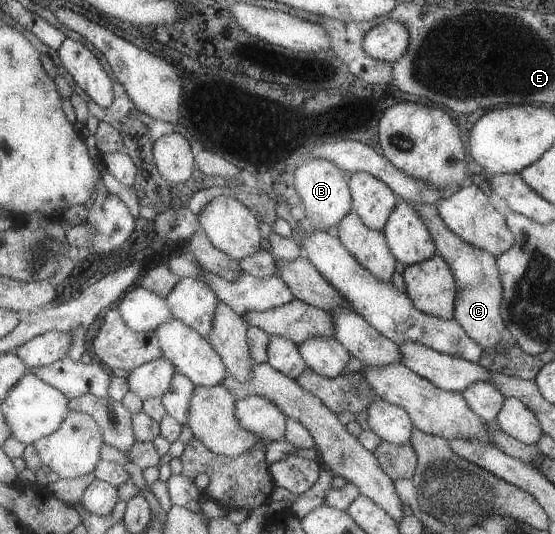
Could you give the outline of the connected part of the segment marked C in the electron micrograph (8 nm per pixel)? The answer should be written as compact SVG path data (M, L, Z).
M433 204L414 206L429 228L430 236L433 237L433 243L436 245L436 254L445 259L448 268L455 277L457 290L454 300L453 320L480 348L489 352L494 351L496 345L500 342L502 330L506 329L499 310L503 289L500 284L495 256L464 242L451 230L448 230Z

